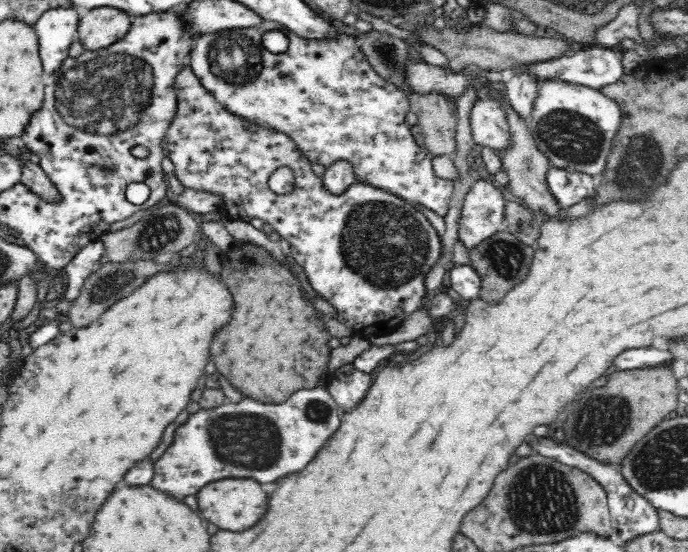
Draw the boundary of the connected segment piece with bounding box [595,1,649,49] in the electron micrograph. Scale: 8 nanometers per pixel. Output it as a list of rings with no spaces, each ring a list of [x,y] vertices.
[[[639,1],[622,7],[614,20],[597,29],[595,39],[598,46],[619,49],[620,41],[630,38],[636,43],[649,47],[638,31],[637,22],[639,13]]]

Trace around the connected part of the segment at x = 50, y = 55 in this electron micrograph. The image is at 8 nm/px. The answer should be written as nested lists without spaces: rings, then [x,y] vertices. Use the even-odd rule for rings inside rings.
[[[73,7],[48,10],[35,22],[45,79],[69,56],[68,49],[77,37],[78,24],[78,12]]]

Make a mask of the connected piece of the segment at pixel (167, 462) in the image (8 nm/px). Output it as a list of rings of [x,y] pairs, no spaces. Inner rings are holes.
[[[324,387],[298,389],[281,404],[262,404],[263,401],[242,398],[238,404],[226,402],[218,408],[202,408],[178,426],[174,440],[154,463],[154,477],[151,485],[182,501],[186,496],[194,496],[206,484],[223,479],[254,478],[262,484],[274,482],[282,476],[302,470],[316,452],[328,442],[341,425],[344,412],[334,397]]]

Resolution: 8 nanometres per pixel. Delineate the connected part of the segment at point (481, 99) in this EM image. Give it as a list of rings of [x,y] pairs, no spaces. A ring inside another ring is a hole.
[[[479,95],[474,100],[469,121],[477,149],[489,147],[494,151],[502,151],[511,146],[506,111],[498,101]]]

